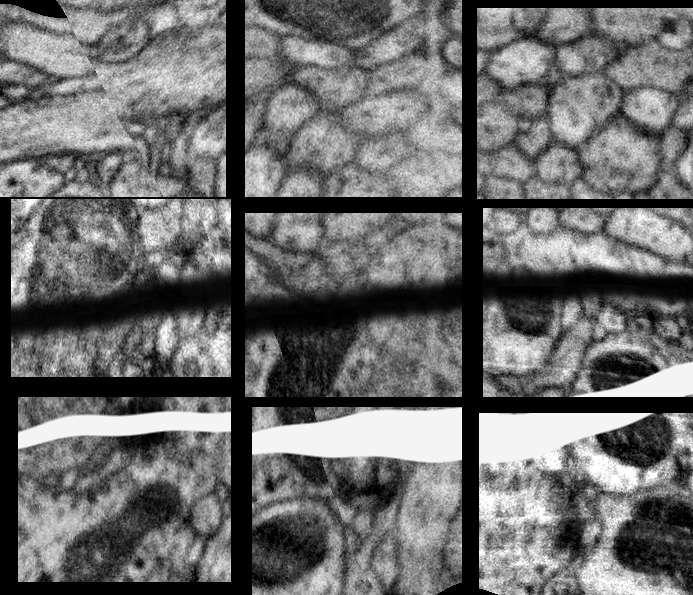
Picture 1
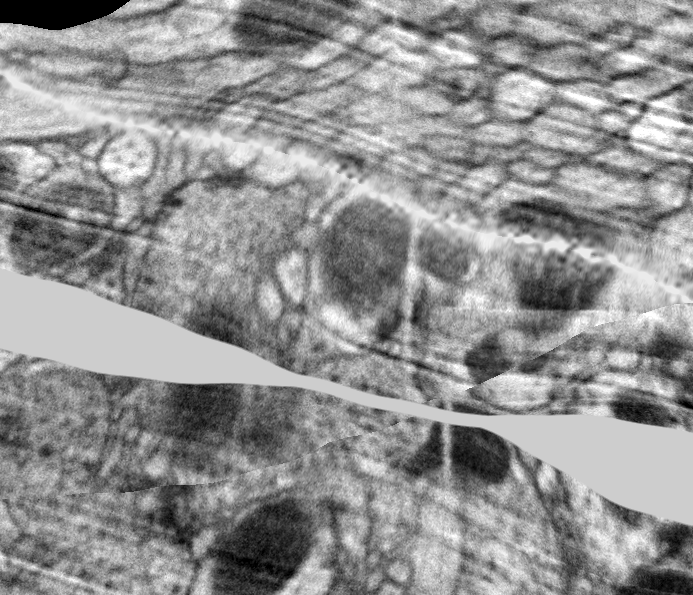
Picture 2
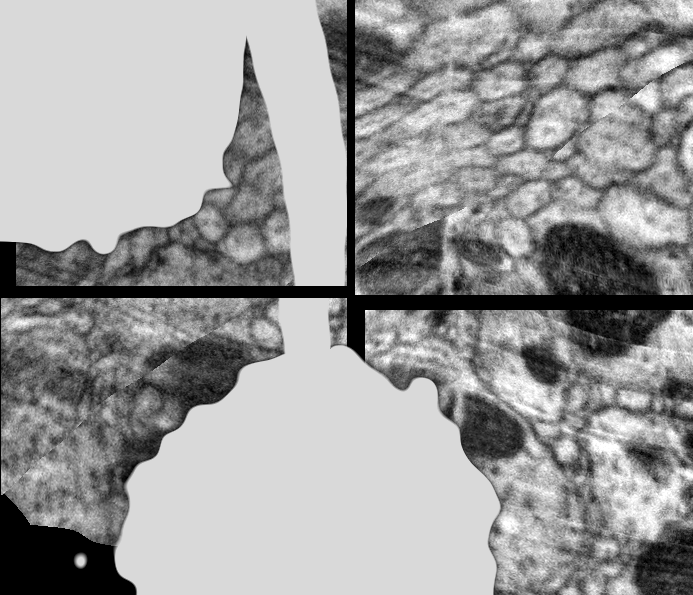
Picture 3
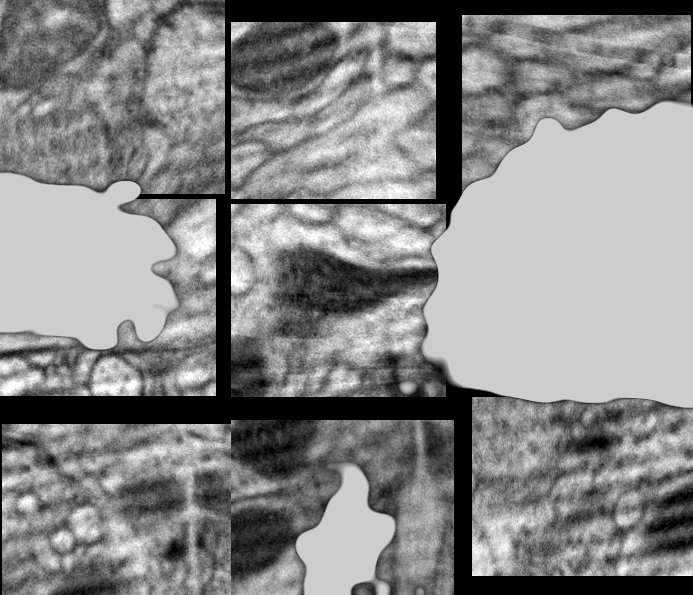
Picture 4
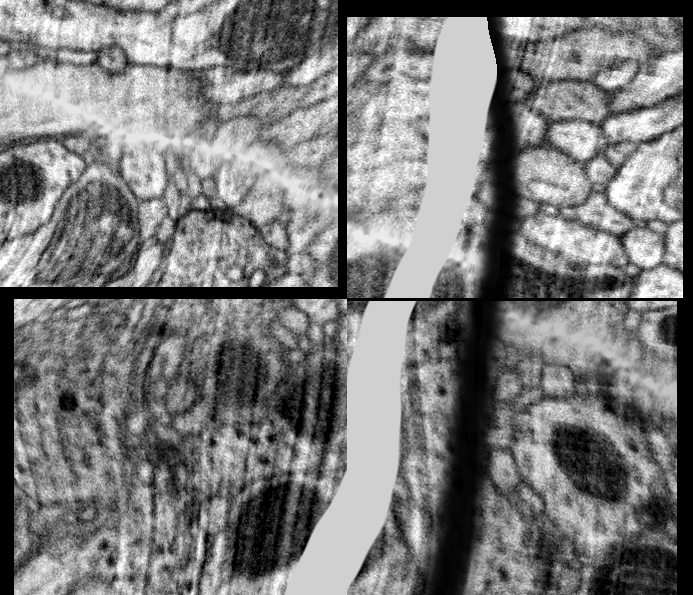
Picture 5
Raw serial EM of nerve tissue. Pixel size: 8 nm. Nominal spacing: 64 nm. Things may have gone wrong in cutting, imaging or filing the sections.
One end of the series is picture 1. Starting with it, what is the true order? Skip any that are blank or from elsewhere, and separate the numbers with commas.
1, 4, 5, 2, 3

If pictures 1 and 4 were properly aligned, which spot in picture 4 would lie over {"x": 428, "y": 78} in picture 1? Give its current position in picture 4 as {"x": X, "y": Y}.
{"x": 373, "y": 100}

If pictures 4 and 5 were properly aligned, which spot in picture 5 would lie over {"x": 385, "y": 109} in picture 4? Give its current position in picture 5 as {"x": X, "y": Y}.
{"x": 408, "y": 97}

